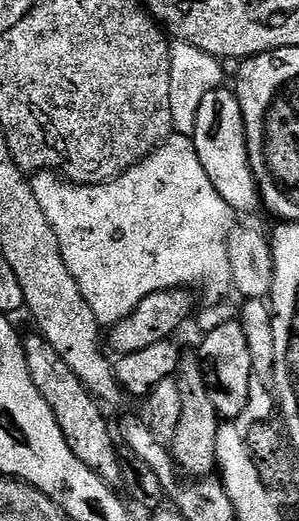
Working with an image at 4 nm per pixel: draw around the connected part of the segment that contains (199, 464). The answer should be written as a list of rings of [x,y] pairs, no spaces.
[[[189,351],[183,352],[182,361],[178,364],[176,380],[180,387],[180,424],[176,427],[176,435],[169,438],[168,448],[173,457],[175,466],[187,473],[187,478],[201,479],[209,477],[215,472],[218,460],[216,459],[216,435],[220,418],[216,407],[212,404],[212,395],[208,391],[206,371],[202,362]]]

